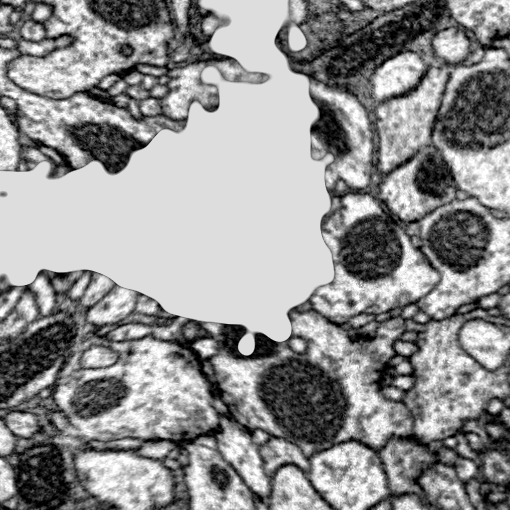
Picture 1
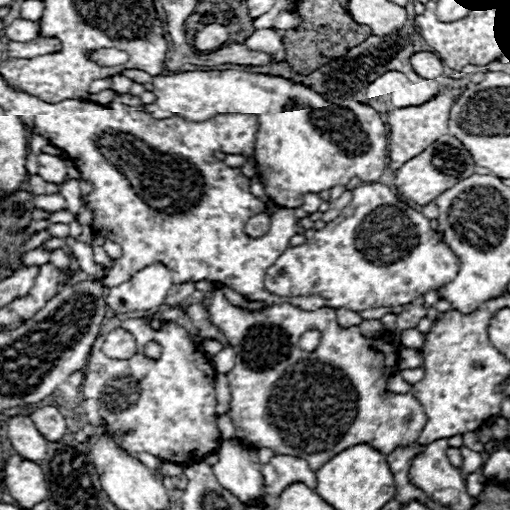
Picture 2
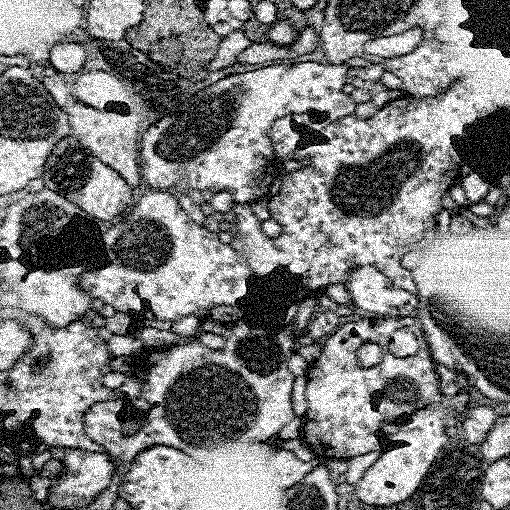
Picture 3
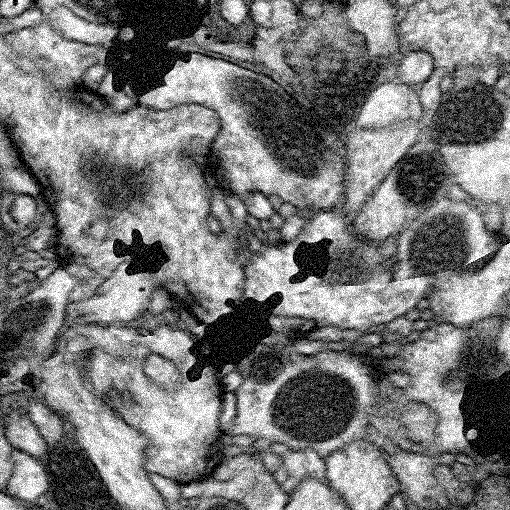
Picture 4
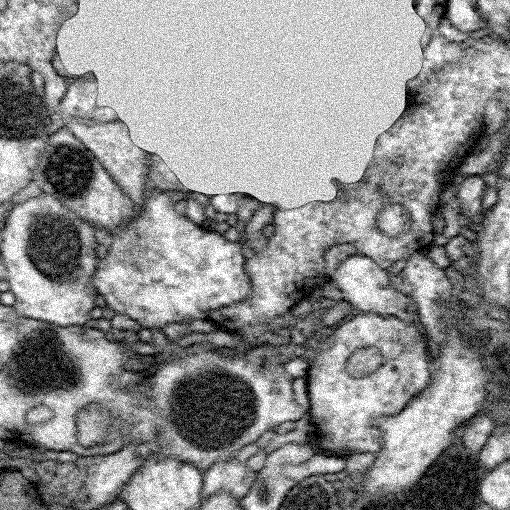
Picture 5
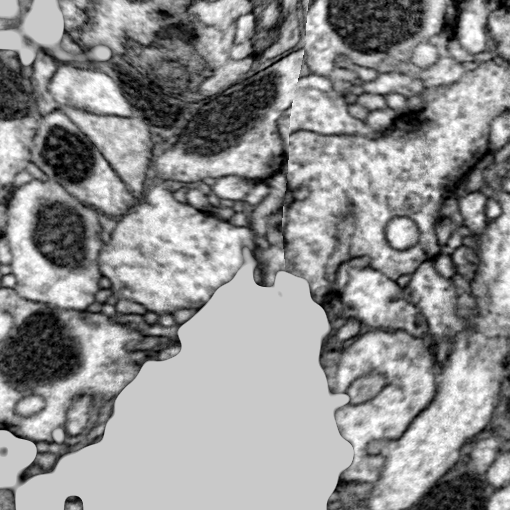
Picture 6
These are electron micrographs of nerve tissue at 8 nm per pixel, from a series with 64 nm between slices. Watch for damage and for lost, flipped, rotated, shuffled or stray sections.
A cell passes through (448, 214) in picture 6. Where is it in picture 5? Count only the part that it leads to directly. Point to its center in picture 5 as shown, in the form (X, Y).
(449, 196)

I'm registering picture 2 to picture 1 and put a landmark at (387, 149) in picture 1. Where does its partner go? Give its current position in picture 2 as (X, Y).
(401, 141)

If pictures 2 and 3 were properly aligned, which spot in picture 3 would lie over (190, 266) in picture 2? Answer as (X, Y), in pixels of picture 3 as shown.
(337, 273)

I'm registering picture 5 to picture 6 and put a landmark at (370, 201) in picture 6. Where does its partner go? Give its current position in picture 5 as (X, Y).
(361, 188)

